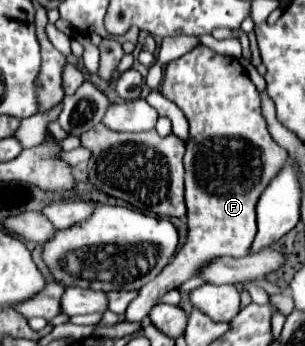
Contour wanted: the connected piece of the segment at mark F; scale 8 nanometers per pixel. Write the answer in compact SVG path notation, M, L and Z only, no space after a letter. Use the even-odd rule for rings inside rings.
M200 44L194 50L190 50L188 54L184 54L182 58L172 60L166 66L162 94L166 98L170 98L184 112L184 116L190 122L190 140L186 142L186 156L184 156L188 240L176 252L176 258L166 266L166 270L160 272L160 278L142 286L138 290L138 296L130 302L124 316L128 322L136 322L136 324L140 324L150 314L150 310L156 306L156 302L168 290L172 290L178 284L192 278L192 274L196 274L198 266L208 262L208 258L248 256L250 254L252 242L256 236L256 212L254 212L256 198L260 196L260 190L264 186L268 186L268 178L272 178L272 174L276 174L276 170L280 170L280 162L284 162L284 158L288 158L288 152L284 148L280 148L268 134L266 120L264 120L262 108L260 108L260 94L236 58L216 54L214 50Z

